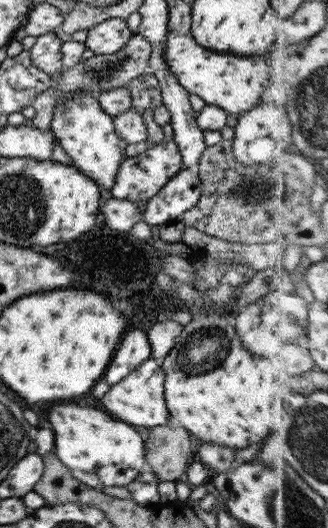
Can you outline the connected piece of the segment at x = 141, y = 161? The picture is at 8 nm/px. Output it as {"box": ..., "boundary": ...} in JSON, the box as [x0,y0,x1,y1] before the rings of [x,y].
{"box":[110,139,184,202],"boundary":[[[166,139],[136,156],[126,157],[121,163],[110,194],[115,199],[131,200],[132,202],[150,200],[180,170],[184,169],[178,145],[174,141]]]}

